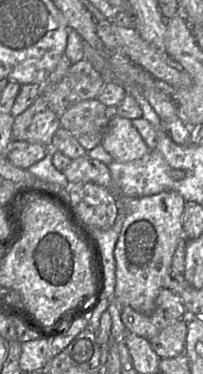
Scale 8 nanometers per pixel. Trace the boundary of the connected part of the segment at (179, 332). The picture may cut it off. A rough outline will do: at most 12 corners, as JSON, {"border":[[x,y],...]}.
{"border":[[176,320],[150,338],[160,358],[185,353],[187,320]]}

